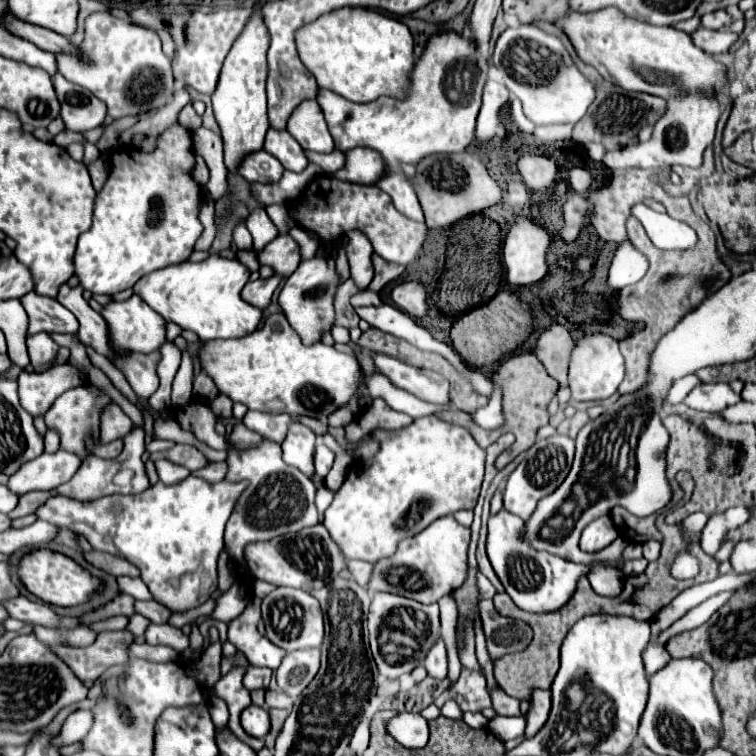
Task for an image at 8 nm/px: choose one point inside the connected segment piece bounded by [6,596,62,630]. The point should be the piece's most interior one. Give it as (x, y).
(30, 612)

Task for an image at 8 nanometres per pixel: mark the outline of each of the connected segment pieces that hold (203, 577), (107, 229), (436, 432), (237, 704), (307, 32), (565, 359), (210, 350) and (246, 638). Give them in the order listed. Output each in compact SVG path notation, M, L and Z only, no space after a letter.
M190 474L186 480L172 486L158 482L140 494L114 494L92 502L80 502L68 496L54 496L44 504L44 510L42 506L40 510L36 510L36 516L86 538L96 552L108 552L118 558L124 556L140 570L140 578L144 580L156 602L168 606L172 612L182 612L200 606L216 590L216 562L220 550L224 548L224 526L246 486L246 482L228 480L210 484L204 478Z
M180 124L170 126L164 134L156 138L154 150L146 152L134 146L118 146L110 154L110 174L96 194L92 226L78 238L74 252L74 274L84 290L92 294L116 294L120 290L132 288L148 272L166 268L170 264L184 262L194 248L194 242L202 236L200 206L202 206L202 186L192 178L196 166L196 152L192 132Z
M436 414L416 418L410 426L400 430L376 428L372 438L380 444L378 452L368 460L360 460L358 466L354 460L342 488L334 496L334 502L326 508L322 524L336 540L336 544L340 544L340 550L346 558L358 558L376 564L378 560L392 556L400 540L416 536L436 518L476 506L484 478L486 450L476 444L464 426L444 422Z
M236 668L232 672L228 672L224 678L220 678L216 684L214 684L214 696L216 698L222 698L226 704L228 704L228 710L230 710L230 720L228 720L228 730L242 742L246 742L252 750L262 750L264 748L264 740L260 738L254 738L250 734L246 734L240 726L240 712L244 708L248 708L252 704L250 700L250 692L244 688L242 684L242 676L244 676L244 670L242 668Z
M340 8L306 24L296 34L296 46L304 66L316 76L320 88L332 90L350 102L374 102L380 96L402 100L410 88L410 72L414 68L414 40L406 24L382 16L366 8Z
M552 324L544 334L540 334L534 350L542 362L548 362L548 372L560 382L562 388L568 386L568 364L572 348L574 342L570 332L560 324Z
M284 314L268 316L262 328L254 330L244 338L206 342L200 350L200 360L204 372L216 382L218 390L228 394L234 402L242 402L250 410L286 412L290 416L310 416L322 422L326 422L334 410L356 398L358 388L364 380L358 360L354 356L338 352L334 346L326 344L302 344L298 332L288 324L288 320L284 320Z
M252 598L246 610L238 618L228 622L228 640L240 652L244 652L244 656L254 666L266 666L276 670L286 652L256 630L258 620L260 620L260 598Z

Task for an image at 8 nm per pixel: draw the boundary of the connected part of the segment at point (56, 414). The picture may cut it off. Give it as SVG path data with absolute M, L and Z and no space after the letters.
M72 388L68 392L64 392L64 396L58 396L56 402L52 404L52 408L46 412L44 420L48 426L56 428L60 434L60 448L74 452L78 456L88 456L86 448L84 448L84 438L86 434L94 434L96 442L98 442L98 420L100 420L100 412L102 408L110 402L108 396L104 396L102 392L98 392L96 388Z

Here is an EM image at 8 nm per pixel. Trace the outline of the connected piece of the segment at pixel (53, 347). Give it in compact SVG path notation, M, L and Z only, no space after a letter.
M38 332L34 336L30 336L26 340L28 344L28 354L30 354L30 362L36 368L36 372L42 372L48 368L48 364L54 360L56 352L58 352L58 344L52 340L50 334L46 332Z

